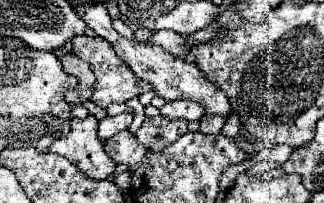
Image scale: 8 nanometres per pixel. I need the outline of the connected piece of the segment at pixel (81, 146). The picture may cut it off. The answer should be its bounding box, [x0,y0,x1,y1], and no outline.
[48,116,116,180]

